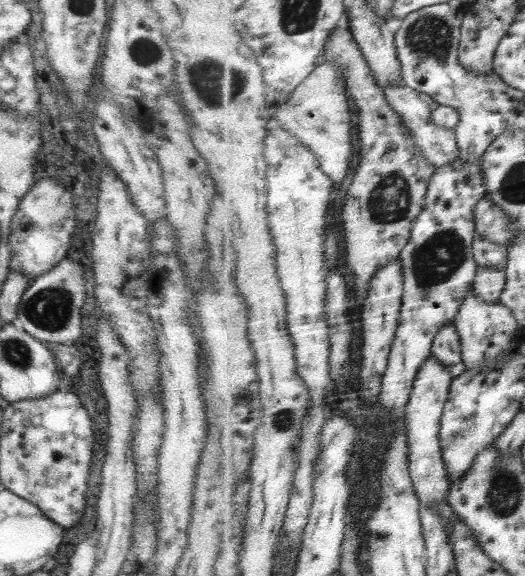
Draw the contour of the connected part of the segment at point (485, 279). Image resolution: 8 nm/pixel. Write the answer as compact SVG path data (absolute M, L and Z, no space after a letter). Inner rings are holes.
M480 267L474 284L476 296L486 304L500 304L507 289L507 271L496 267Z

